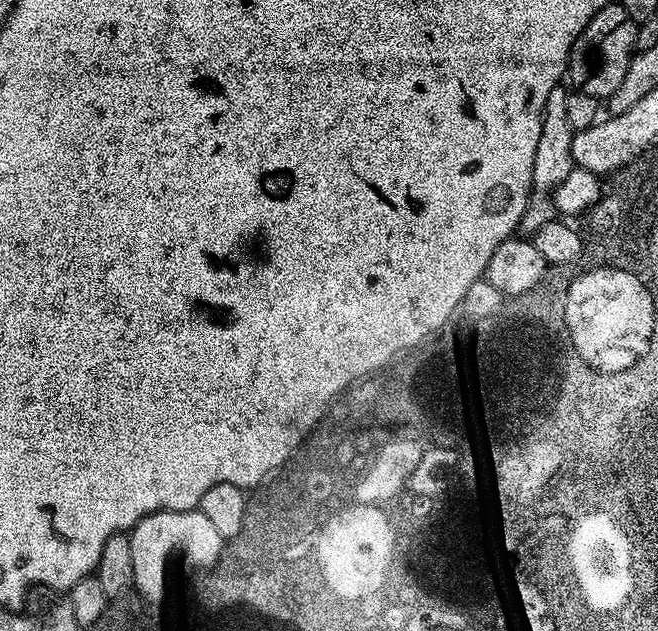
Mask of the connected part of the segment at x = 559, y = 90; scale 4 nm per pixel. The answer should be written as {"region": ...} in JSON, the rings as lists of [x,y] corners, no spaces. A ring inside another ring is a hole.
{"region":[[[557,86],[554,90],[550,90],[550,98],[546,98],[544,117],[542,118],[542,134],[538,134],[538,150],[534,153],[533,193],[529,199],[528,208],[520,219],[519,231],[524,234],[535,234],[543,224],[553,219],[553,197],[549,193],[563,182],[574,166],[571,156],[571,140],[574,129],[570,126],[570,118],[566,118],[568,93],[567,87]]]}

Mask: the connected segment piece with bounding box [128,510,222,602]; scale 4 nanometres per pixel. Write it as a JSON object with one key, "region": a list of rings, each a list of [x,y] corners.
{"region":[[[198,510],[190,512],[151,512],[149,516],[143,516],[128,534],[130,542],[130,554],[133,557],[132,575],[133,587],[139,591],[145,601],[153,602],[158,590],[162,588],[162,575],[164,559],[172,555],[172,552],[184,552],[191,560],[197,563],[207,563],[213,556],[222,552],[222,538],[210,518],[203,516]]]}

